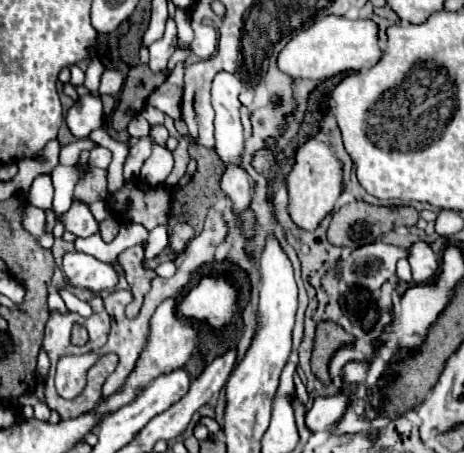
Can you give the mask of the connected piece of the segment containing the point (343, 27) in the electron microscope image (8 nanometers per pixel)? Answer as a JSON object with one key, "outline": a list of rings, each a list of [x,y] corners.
{"outline":[[[326,16],[310,28],[294,36],[278,56],[278,68],[294,78],[322,80],[344,72],[368,70],[380,60],[378,24],[374,20],[348,20],[342,16]]]}

